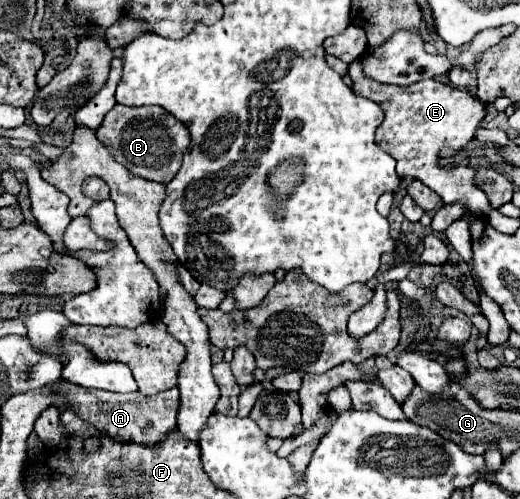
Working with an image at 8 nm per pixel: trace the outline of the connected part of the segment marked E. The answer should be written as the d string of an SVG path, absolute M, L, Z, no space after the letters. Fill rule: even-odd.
M358 60L350 64L348 72L352 78L352 92L356 92L356 96L374 100L384 110L384 120L376 130L376 142L398 162L398 176L422 180L428 188L436 190L446 204L464 200L474 216L488 216L490 204L485 192L473 183L475 172L471 167L459 167L456 170L438 168L438 152L442 148L462 148L468 144L468 140L472 140L474 130L484 116L484 104L480 104L468 92L462 92L450 84L442 84L440 80L422 80L408 88L376 84L376 80L362 76Z

